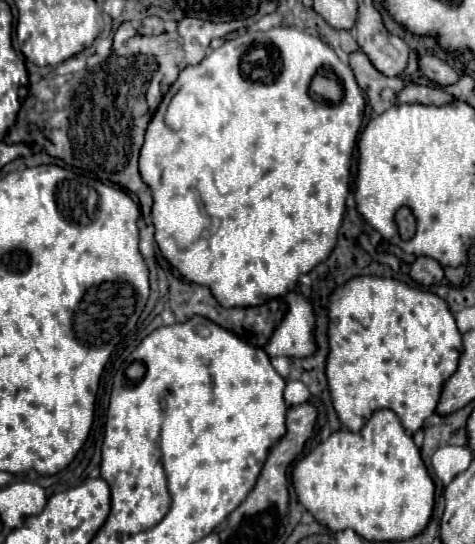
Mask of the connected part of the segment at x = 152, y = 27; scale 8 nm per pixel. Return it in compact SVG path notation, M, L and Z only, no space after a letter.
M156 16L146 18L146 20L140 24L140 28L138 28L138 34L142 34L142 36L158 36L158 34L162 34L162 32L164 32L164 24L162 24L162 20L156 18Z

